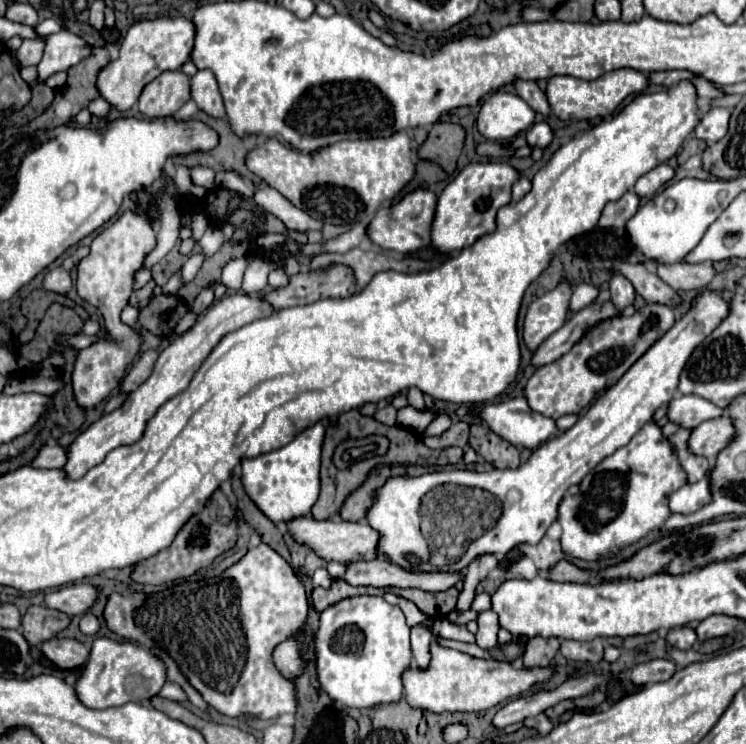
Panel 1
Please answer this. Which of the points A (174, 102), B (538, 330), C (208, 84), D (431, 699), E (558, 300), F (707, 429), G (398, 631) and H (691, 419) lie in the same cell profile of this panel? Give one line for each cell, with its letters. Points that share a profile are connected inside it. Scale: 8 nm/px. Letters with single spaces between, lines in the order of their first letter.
A
B E
C
D
F
G
H

